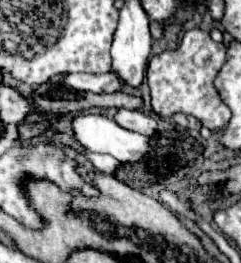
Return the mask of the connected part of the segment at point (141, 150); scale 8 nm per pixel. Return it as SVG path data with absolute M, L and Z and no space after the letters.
M100 114L76 116L72 122L76 140L92 150L118 158L122 164L140 162L154 150L150 138L118 126L114 120Z

